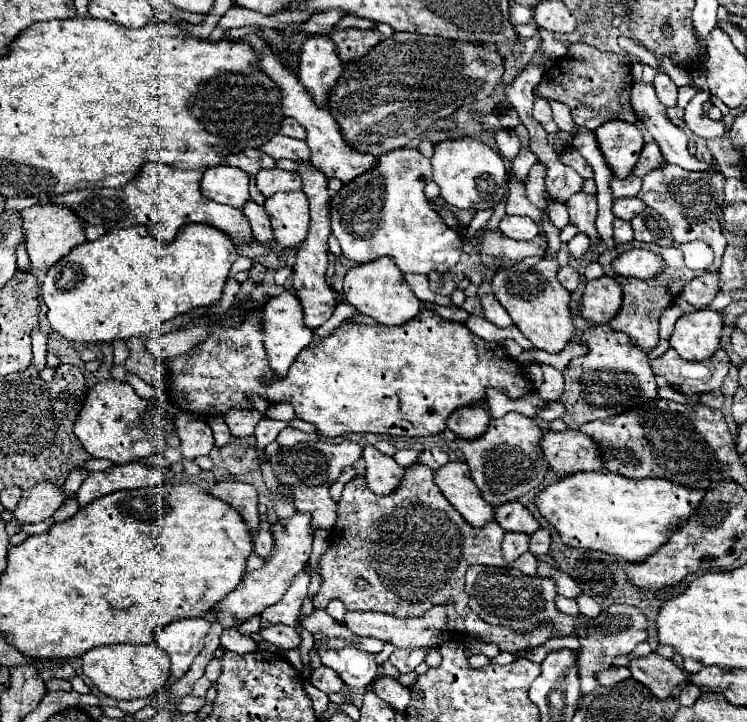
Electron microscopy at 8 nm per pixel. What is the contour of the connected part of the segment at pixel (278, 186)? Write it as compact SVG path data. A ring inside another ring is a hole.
M263 168L257 176L257 188L267 198L279 190L301 190L301 178L297 172L287 172L279 168Z

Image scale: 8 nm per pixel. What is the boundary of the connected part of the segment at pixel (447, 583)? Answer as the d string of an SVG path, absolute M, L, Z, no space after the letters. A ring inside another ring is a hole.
M411 464L405 468L405 476L401 480L399 490L387 494L387 496L373 496L367 488L363 478L355 478L345 484L343 496L339 500L337 510L337 524L335 534L331 534L329 550L321 556L321 576L323 586L313 598L315 608L325 608L329 600L339 598L343 600L347 610L375 610L385 612L391 616L403 616L403 618L419 618L433 606L445 606L447 608L447 626L461 636L475 638L481 642L493 642L503 652L521 652L531 650L541 644L545 644L549 638L559 638L561 632L553 628L553 624L543 622L527 632L515 632L509 626L493 626L483 622L467 604L467 592L465 592L465 572L471 564L483 564L483 566L507 566L507 562L501 556L501 540L503 540L503 528L499 528L497 522L489 522L487 528L473 528L469 526L463 516L447 502L447 498L439 492L435 484L435 472L433 468L427 468L425 464ZM363 578L369 582L369 586L359 592L355 590L355 580Z

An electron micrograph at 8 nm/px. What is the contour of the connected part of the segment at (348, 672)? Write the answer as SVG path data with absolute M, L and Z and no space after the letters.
M313 634L321 650L321 662L333 668L349 688L365 688L375 676L375 654L363 652L353 646L331 650L325 646L323 634Z

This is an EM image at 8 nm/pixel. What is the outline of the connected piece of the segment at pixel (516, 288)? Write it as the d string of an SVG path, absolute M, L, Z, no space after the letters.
M543 258L535 266L517 264L511 270L497 272L491 282L495 298L509 312L515 326L531 340L535 348L551 354L561 352L575 332L571 314L569 314L571 296L569 296L569 290L565 290L557 280L557 270L559 270L559 264L555 258L547 258L547 260Z

